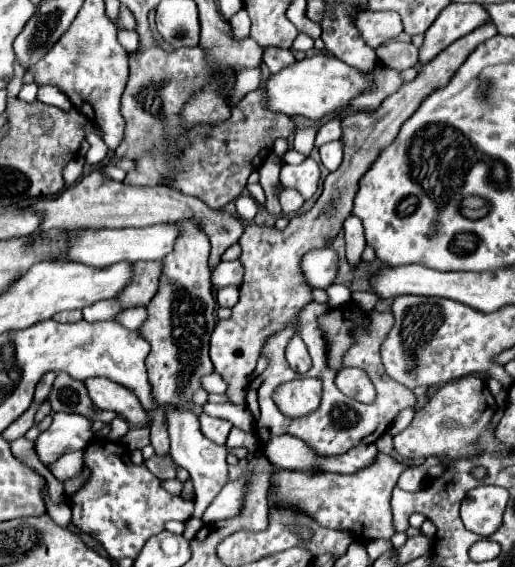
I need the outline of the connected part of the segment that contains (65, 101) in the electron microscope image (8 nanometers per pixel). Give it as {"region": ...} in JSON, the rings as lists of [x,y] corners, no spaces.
{"region":[[[39,85],[37,99],[43,101],[43,103],[45,103],[45,99],[47,99],[47,103],[57,105],[57,107],[61,107],[61,109],[65,109],[65,111],[73,107],[71,101],[69,101],[69,97],[67,97],[65,93],[61,93],[61,89],[57,89],[55,85]]]}

